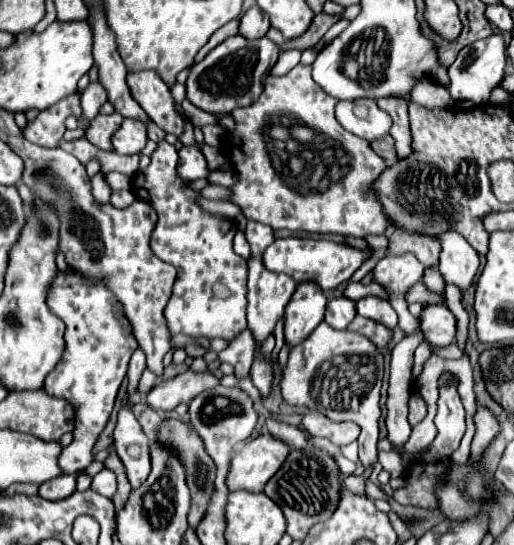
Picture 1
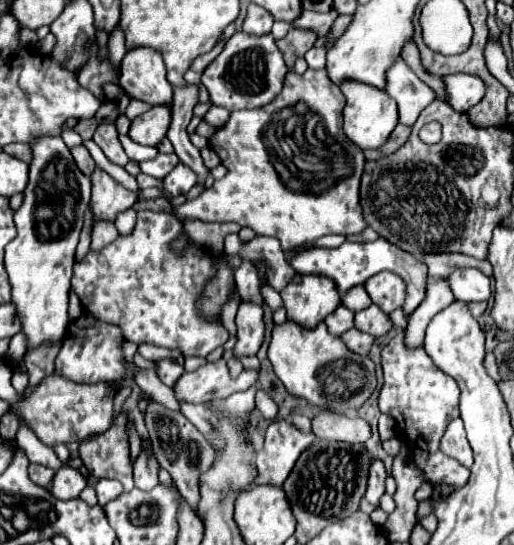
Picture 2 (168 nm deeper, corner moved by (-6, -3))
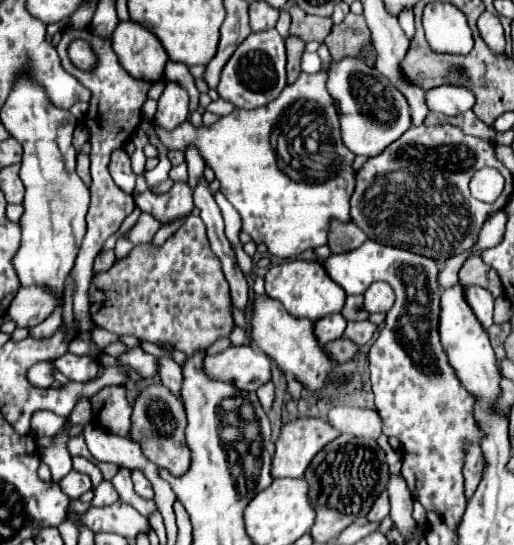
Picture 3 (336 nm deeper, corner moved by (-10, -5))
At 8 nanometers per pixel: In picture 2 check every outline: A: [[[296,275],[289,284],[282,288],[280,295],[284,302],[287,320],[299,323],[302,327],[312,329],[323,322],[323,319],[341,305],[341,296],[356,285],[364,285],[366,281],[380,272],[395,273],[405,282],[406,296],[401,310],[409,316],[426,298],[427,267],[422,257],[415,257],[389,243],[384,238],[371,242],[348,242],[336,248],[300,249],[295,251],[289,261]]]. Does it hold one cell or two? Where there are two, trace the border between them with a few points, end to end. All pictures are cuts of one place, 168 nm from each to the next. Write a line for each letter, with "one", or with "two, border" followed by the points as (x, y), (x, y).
A: two, border (296, 274), (314, 273), (327, 276), (335, 285), (340, 296)

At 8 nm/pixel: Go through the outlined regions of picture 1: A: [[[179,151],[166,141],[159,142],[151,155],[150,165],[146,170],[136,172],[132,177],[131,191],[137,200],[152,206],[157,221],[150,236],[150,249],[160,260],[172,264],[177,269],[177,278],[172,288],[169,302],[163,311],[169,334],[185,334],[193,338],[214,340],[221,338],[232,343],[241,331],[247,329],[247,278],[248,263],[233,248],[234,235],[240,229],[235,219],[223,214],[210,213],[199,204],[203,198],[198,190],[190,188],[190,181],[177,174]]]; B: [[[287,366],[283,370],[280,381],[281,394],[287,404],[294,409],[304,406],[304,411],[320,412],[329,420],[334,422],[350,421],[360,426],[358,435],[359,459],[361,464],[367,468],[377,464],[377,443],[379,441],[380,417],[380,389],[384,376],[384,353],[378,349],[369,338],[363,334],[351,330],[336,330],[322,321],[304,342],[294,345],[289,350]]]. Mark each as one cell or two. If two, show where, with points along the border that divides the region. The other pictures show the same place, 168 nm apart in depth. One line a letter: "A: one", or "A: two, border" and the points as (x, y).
A: one
B: one

